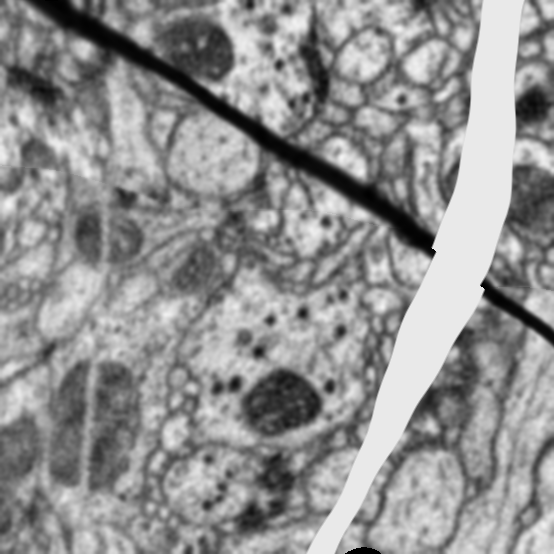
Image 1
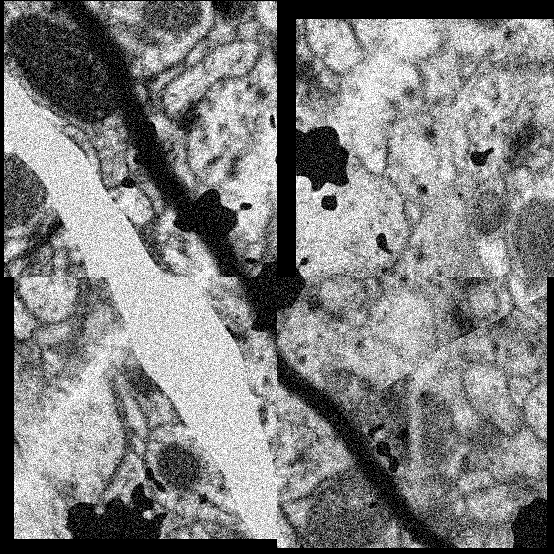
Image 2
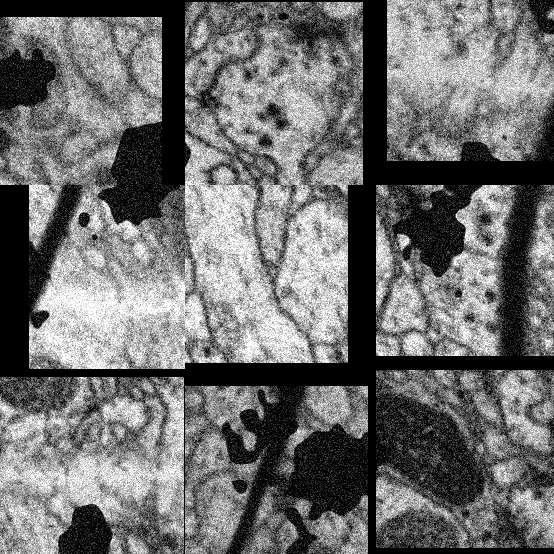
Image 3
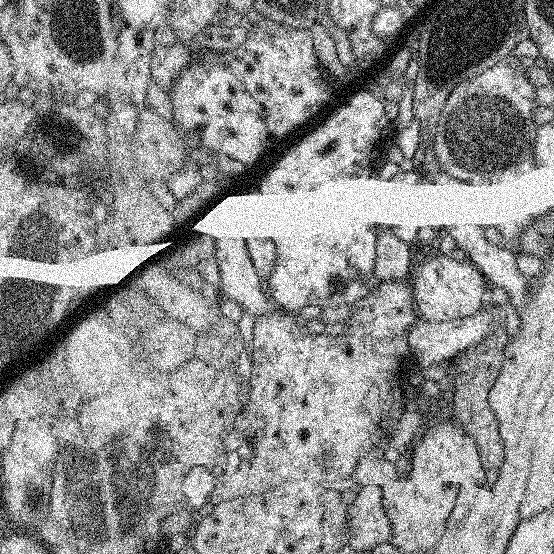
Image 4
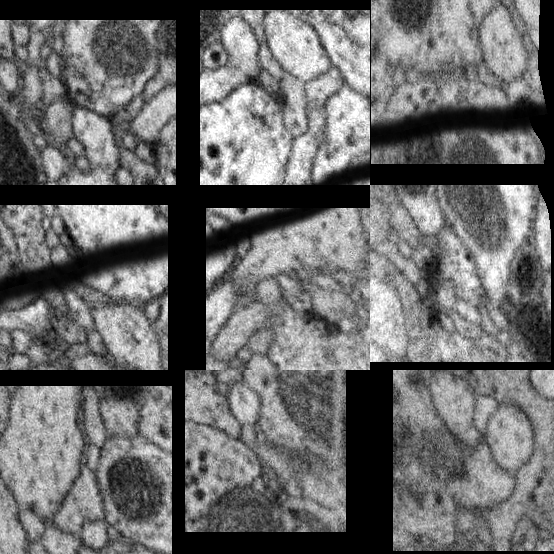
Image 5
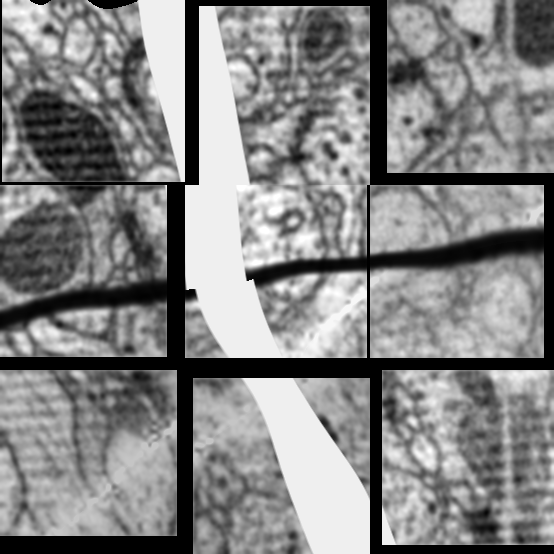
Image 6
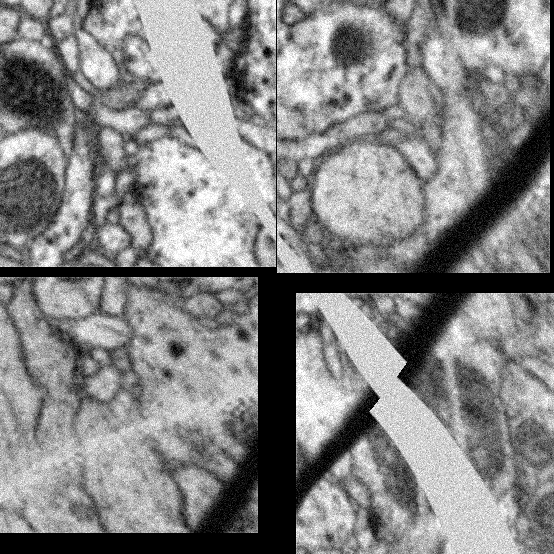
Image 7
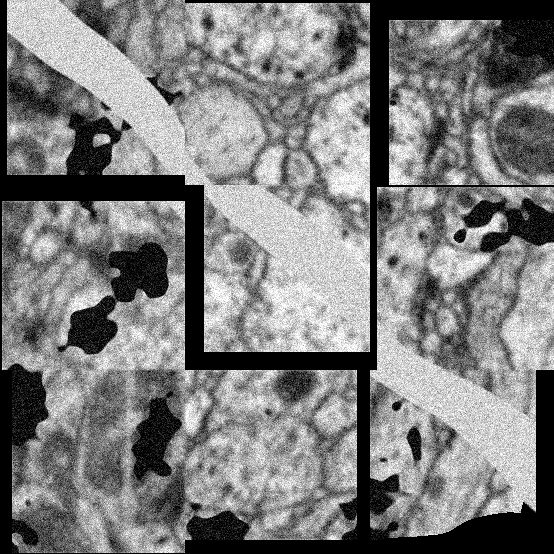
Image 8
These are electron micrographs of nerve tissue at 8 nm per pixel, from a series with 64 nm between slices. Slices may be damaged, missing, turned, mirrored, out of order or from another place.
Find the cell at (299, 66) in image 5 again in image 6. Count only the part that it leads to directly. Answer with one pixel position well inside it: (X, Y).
(418, 32)

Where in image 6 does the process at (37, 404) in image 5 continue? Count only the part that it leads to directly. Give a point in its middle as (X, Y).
(144, 494)

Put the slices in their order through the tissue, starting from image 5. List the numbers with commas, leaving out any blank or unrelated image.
5, 2, 3, 6, 4, 8, 7, 1

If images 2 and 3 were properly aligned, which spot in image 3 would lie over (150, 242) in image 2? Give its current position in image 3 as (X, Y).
(148, 451)

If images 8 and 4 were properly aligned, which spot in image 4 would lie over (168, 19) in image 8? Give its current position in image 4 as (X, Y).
(147, 122)

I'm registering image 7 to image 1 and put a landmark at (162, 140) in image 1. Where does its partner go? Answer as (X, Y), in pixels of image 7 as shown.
(422, 175)

